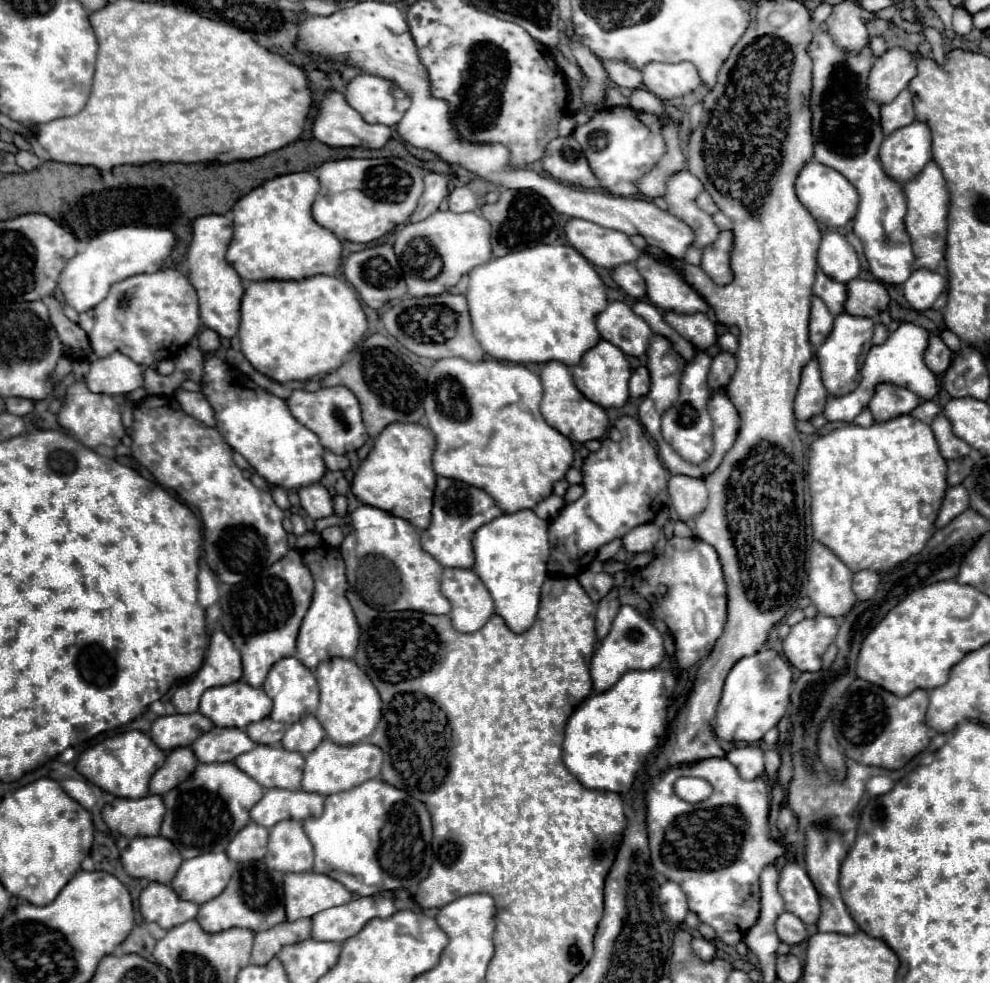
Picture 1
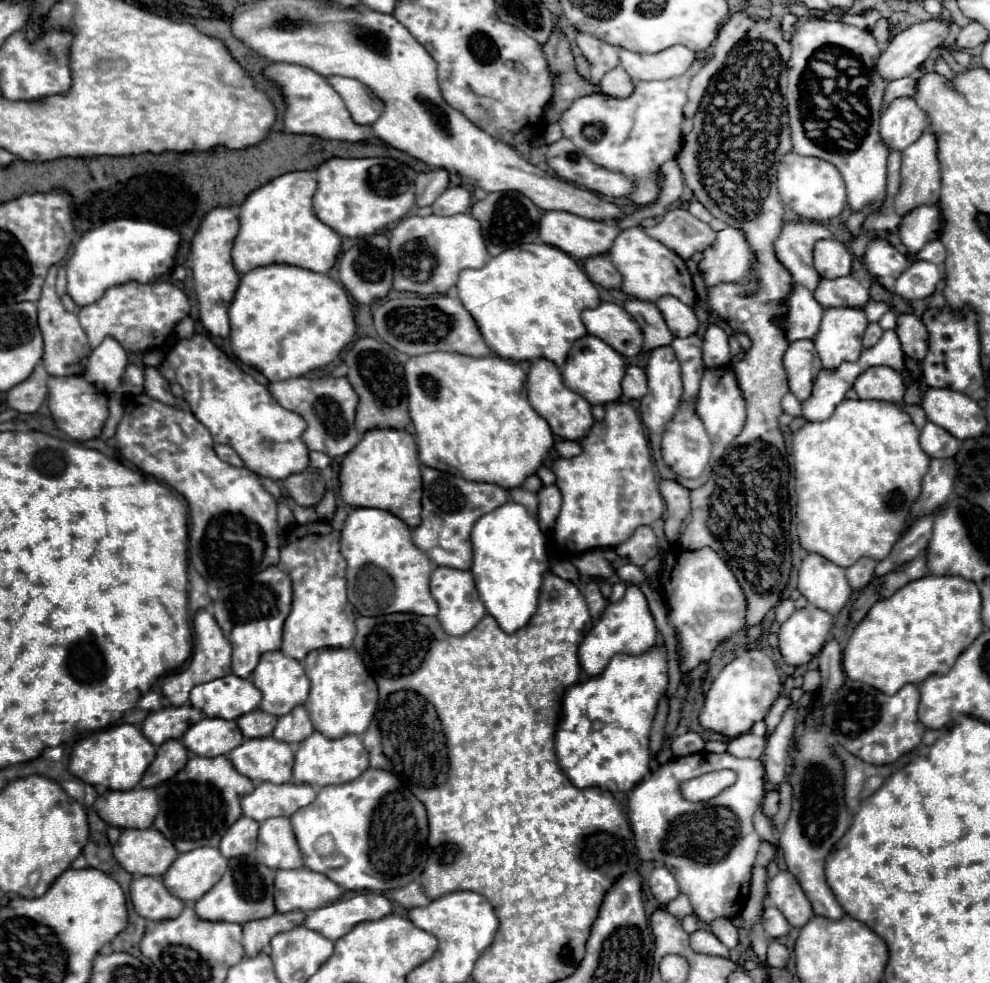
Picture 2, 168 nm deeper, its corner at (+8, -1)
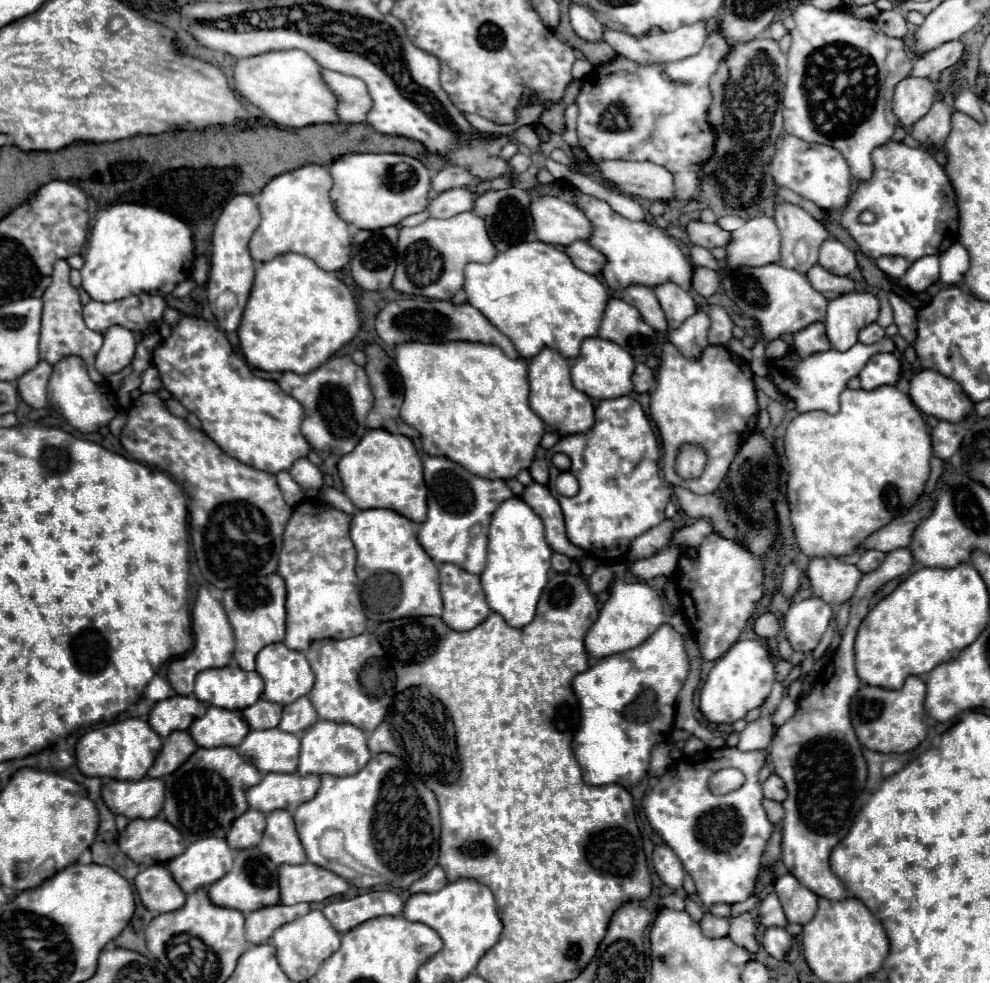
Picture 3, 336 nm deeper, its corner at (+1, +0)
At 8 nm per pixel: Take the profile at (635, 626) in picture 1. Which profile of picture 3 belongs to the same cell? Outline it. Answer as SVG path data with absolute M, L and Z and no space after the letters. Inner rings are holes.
M616 580L610 590L610 598L604 602L600 610L600 616L586 634L584 640L586 650L592 658L600 658L600 656L610 656L612 652L624 652L628 648L636 648L636 644L640 644L640 640L646 640L664 620L666 620L664 604L656 590L652 590L648 584L642 582L628 584Z

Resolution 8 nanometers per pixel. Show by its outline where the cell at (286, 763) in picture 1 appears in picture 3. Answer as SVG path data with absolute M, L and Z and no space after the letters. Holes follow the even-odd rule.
M280 728L250 730L236 750L260 772L296 772L298 736Z

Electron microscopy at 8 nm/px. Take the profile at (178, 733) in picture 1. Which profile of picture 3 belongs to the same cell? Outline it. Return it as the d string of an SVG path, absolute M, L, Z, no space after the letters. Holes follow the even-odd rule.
M172 696L166 700L156 702L150 712L150 726L162 738L174 730L188 730L192 720L204 716L206 704L200 702L196 696Z

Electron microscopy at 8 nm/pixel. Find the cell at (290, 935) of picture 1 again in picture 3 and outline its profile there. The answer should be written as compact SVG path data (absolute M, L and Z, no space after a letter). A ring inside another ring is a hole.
M276 904L254 910L246 916L246 940L250 944L264 944L280 924L296 920L296 916L304 916L304 912L310 912L310 904Z

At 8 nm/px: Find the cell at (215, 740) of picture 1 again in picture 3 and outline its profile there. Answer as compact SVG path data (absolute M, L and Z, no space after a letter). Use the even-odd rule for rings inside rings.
M210 706L202 718L196 718L192 722L192 728L188 728L188 732L202 748L236 748L236 744L240 744L240 740L244 740L244 736L250 732L250 726L244 716L240 716L240 710Z

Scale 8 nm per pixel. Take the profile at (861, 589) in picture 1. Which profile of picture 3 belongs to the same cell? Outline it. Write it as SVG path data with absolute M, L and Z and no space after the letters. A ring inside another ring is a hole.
M868 550L868 552L864 552L864 556L860 558L860 562L856 564L864 574L866 572L872 572L872 570L876 570L882 562L884 562L884 558L886 558L886 554L884 552L878 552L878 550Z

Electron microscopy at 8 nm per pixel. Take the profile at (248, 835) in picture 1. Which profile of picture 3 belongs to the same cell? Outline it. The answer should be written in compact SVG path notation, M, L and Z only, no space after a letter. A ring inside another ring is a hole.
M248 808L240 818L234 820L226 840L230 848L240 850L240 848L254 848L260 844L260 836L264 834L264 820L266 814Z

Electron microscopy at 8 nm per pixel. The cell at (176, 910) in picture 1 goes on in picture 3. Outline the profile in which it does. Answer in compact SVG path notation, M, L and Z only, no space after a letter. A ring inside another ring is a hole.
M154 864L154 866L148 866L146 870L142 870L134 878L134 884L136 884L142 904L148 910L172 912L172 910L180 908L180 904L184 904L184 900L186 900L186 894L172 880L172 874L162 864Z

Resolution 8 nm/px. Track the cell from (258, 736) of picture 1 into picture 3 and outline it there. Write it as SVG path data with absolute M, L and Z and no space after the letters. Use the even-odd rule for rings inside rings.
M264 698L242 710L250 728L276 728L280 722L280 712L282 712L280 704L268 702Z

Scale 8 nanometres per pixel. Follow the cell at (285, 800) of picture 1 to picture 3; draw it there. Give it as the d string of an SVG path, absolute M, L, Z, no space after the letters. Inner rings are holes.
M270 772L260 784L246 790L246 800L250 808L264 814L280 808L294 812L300 804L304 804L304 800L312 800L312 796L316 796L316 788L320 788L320 776Z

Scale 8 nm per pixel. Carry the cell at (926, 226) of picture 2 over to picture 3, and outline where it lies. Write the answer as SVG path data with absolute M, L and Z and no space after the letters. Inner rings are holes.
M886 142L872 152L872 176L866 182L860 182L854 194L848 200L846 210L840 216L840 224L850 232L850 236L858 242L860 250L868 258L880 256L902 256L910 262L916 262L928 254L942 254L948 250L958 236L958 208L956 208L956 194L954 188L944 172L944 168L936 162L930 152L910 148L904 142ZM862 210L870 210L876 214L874 224L858 222L858 214Z

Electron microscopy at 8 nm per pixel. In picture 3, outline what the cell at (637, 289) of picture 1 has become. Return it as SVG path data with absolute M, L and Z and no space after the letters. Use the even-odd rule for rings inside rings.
M576 240L572 244L566 246L566 254L570 256L570 260L576 264L576 268L584 270L584 272L592 272L598 274L604 266L604 256L600 252L596 252L588 242L584 240Z

